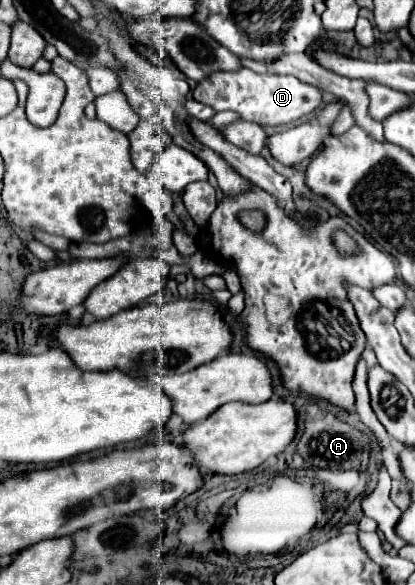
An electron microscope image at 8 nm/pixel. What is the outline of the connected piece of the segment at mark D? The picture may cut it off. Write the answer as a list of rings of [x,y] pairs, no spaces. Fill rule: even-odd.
[[[248,68],[238,74],[222,74],[222,78],[210,78],[210,82],[198,82],[192,92],[194,100],[212,106],[214,110],[234,110],[242,120],[256,122],[260,126],[280,126],[302,116],[312,114],[320,108],[322,98],[316,86],[304,84],[294,76],[276,76],[276,74],[256,74]]]

